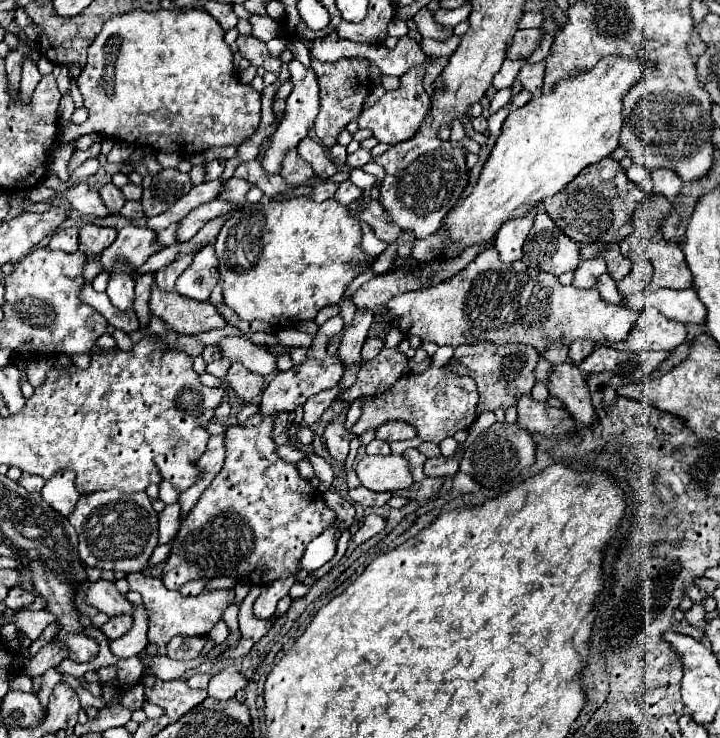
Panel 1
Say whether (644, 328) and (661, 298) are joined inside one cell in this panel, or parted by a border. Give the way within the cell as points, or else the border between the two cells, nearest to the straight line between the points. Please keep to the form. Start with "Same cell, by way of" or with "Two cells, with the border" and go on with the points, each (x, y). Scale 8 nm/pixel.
Two cells, with the border (638, 312), (643, 311), (647, 307), (656, 307), (665, 317), (685, 324)

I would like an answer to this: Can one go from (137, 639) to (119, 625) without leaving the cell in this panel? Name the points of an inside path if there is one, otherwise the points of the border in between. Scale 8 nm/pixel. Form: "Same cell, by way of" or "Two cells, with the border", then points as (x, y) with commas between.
Two cells, with the border (112, 640), (119, 639), (119, 637), (122, 637), (129, 631), (134, 622), (133, 616)

